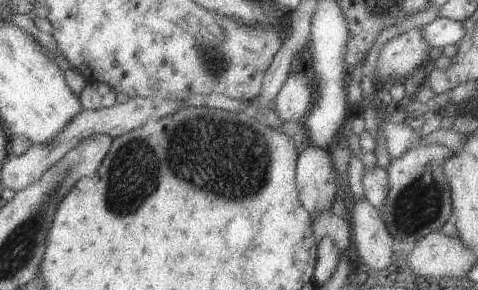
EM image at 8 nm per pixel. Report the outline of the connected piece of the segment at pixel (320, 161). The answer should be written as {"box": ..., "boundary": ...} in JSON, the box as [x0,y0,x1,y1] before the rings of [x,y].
{"box":[295,144,337,220],"boundary":[[[306,144],[296,158],[295,182],[301,206],[314,220],[321,211],[331,209],[337,181],[330,157],[321,147]]]}

